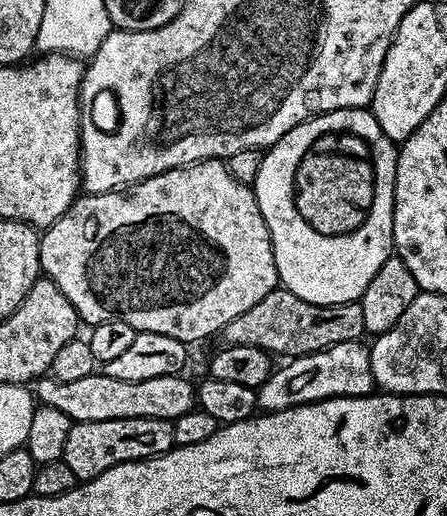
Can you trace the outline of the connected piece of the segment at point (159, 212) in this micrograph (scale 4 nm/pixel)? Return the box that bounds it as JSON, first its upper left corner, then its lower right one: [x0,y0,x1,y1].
[39,159,279,343]

